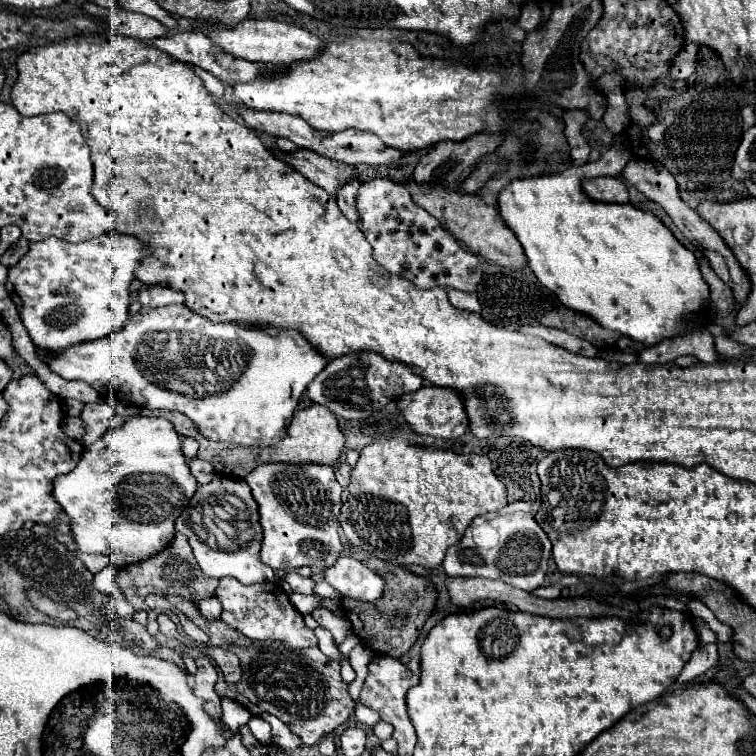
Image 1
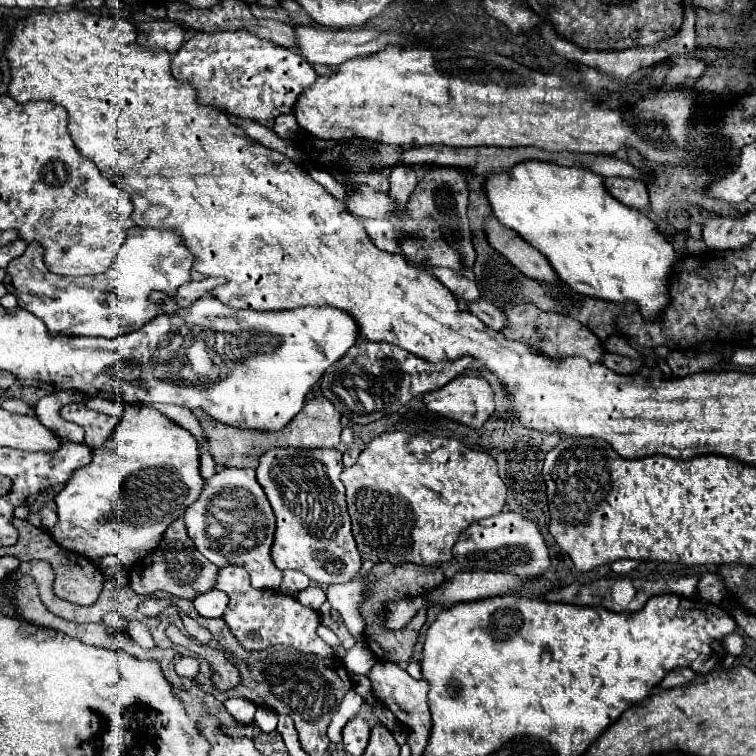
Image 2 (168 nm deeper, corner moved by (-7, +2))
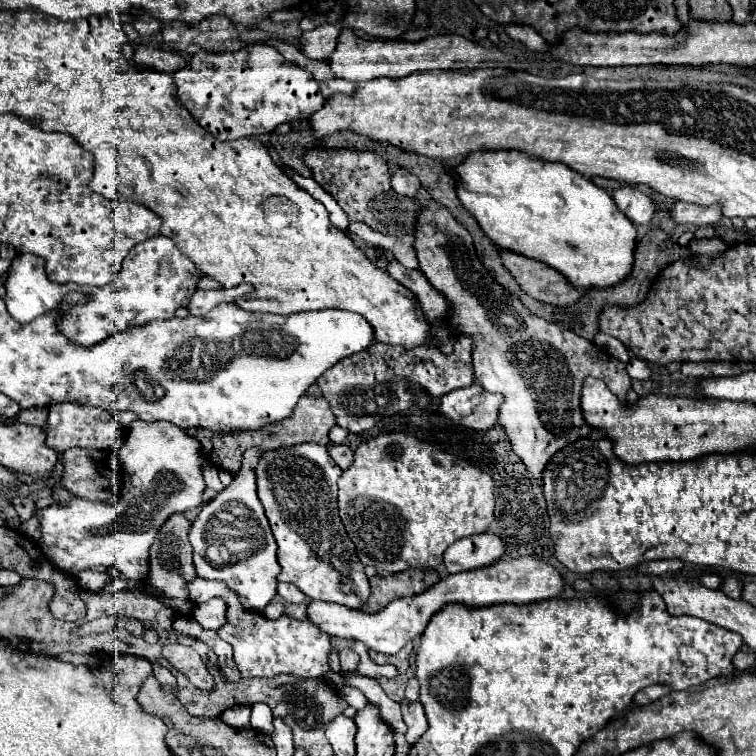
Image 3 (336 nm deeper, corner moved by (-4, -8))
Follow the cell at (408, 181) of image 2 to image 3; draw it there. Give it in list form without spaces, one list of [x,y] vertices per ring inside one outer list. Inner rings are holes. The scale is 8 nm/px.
[[[398,168],[394,174],[392,174],[392,186],[394,186],[394,192],[396,194],[402,194],[402,196],[416,196],[418,188],[420,188],[420,182],[416,176],[412,176],[406,168]]]

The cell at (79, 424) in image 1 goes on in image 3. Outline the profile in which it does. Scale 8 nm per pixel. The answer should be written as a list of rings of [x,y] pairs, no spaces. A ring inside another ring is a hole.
[[[28,408],[28,410],[20,410],[16,418],[22,424],[34,424],[46,430],[46,414],[48,414],[48,408]]]

